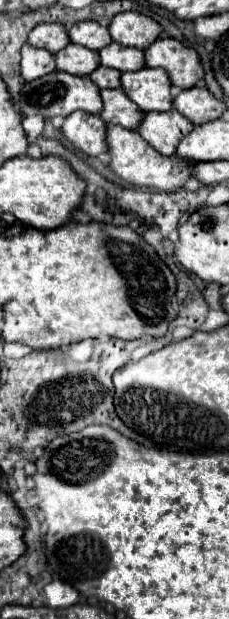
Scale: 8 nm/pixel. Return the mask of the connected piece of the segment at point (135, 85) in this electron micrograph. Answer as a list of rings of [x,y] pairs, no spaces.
[[[142,68],[138,72],[124,72],[120,76],[124,94],[142,112],[166,112],[172,108],[172,84],[166,70]]]

